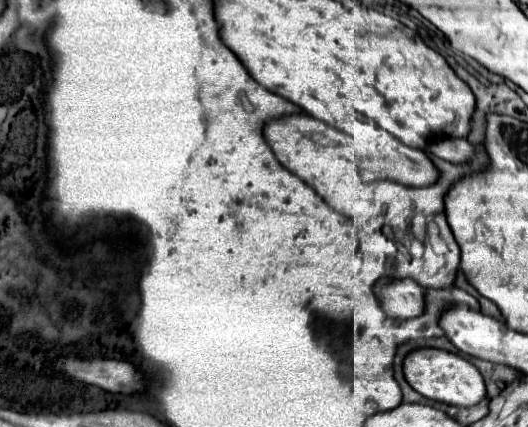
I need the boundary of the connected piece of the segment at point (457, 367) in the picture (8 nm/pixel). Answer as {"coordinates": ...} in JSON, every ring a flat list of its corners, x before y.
{"coordinates":[[418,349,404,359,404,377,420,395,456,407,472,407,486,397,486,387,480,371,456,353,442,349]]}

